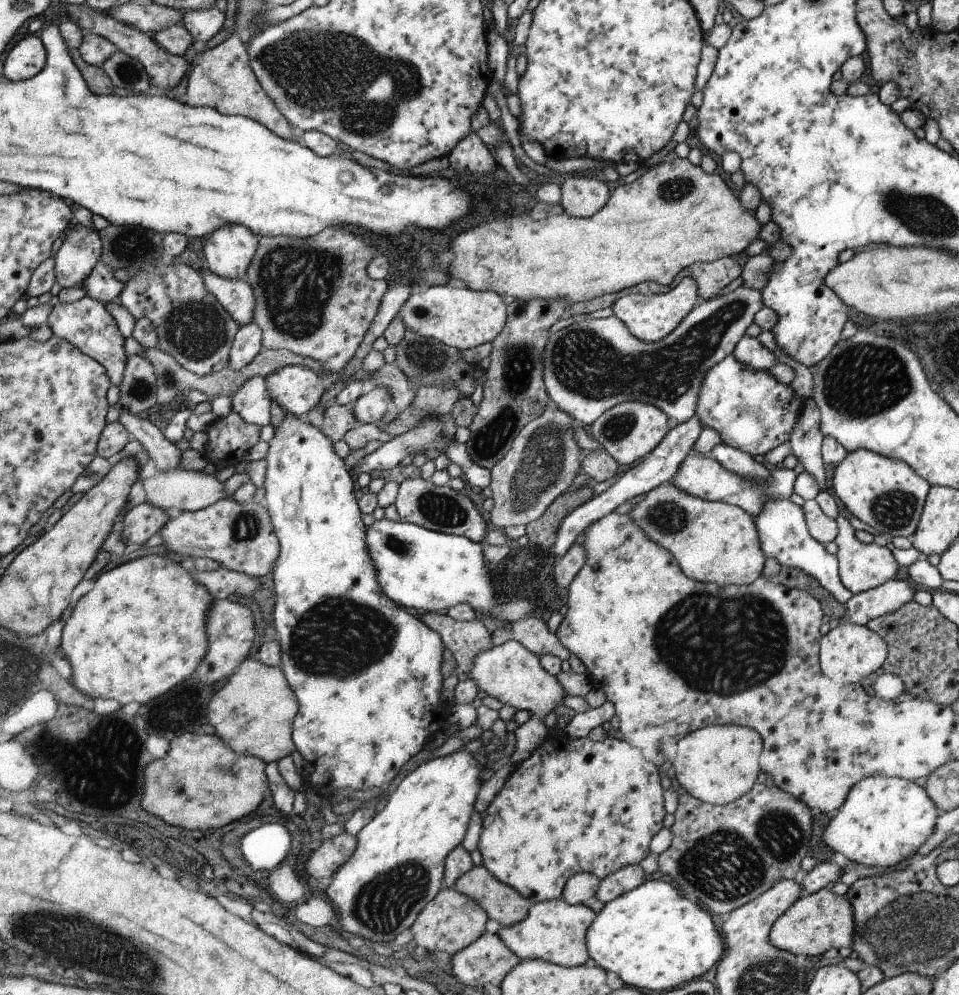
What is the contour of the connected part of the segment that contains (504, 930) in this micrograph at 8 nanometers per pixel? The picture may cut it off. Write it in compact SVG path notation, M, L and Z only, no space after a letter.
M564 899L533 904L528 916L515 926L501 925L496 936L520 958L520 960L540 959L562 967L583 966L590 963L586 950L586 932L594 922L596 912L584 904L571 905Z

